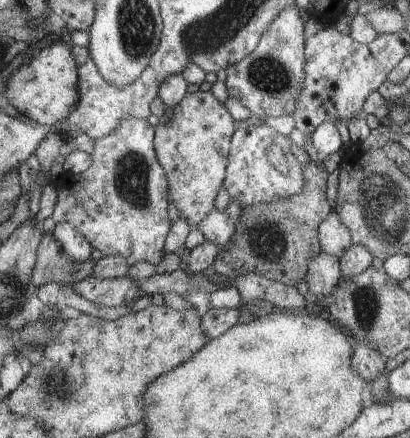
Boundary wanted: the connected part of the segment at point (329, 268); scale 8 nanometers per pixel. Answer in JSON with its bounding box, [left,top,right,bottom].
[305,252,342,298]

